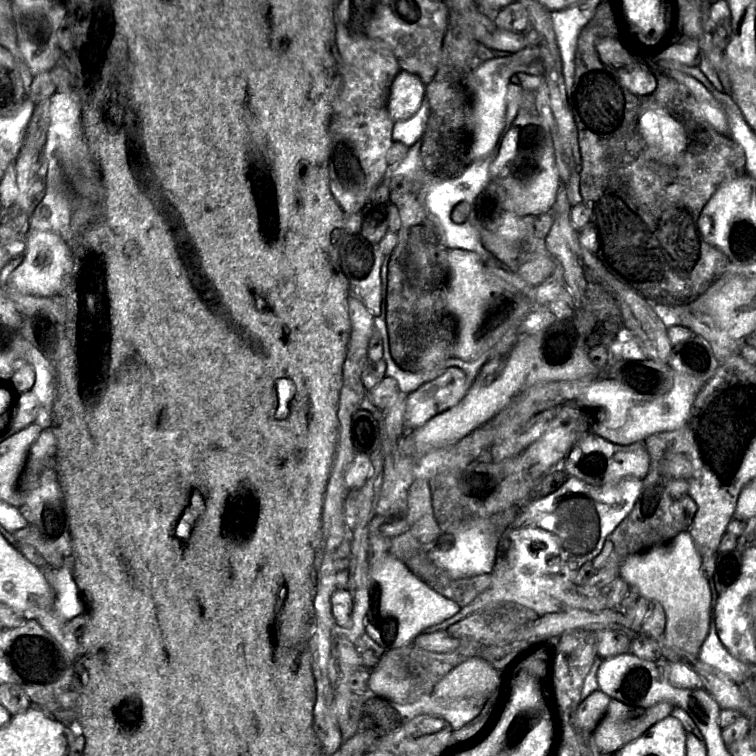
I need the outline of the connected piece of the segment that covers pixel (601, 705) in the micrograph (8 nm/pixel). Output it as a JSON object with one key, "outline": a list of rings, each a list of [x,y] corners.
{"outline":[[[597,689],[581,700],[574,714],[574,728],[583,737],[591,736],[606,714],[611,700],[606,693]]]}

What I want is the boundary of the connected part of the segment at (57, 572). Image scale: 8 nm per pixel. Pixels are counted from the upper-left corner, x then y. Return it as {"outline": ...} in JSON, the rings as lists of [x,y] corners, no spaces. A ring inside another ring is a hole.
{"outline":[[[72,556],[65,558],[65,564],[60,569],[48,567],[48,582],[56,592],[54,609],[59,619],[66,622],[84,613],[84,606],[72,575]]]}

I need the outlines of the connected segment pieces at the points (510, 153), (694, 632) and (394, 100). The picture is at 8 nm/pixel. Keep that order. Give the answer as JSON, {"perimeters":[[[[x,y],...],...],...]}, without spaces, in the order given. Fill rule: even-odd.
{"perimeters":[[[[536,102],[535,111],[518,109],[515,119],[503,136],[496,158],[489,165],[489,175],[491,182],[505,189],[514,203],[514,211],[517,215],[538,216],[550,211],[560,186],[560,177],[555,164],[551,135],[536,112]]],[[[689,531],[680,532],[663,546],[629,556],[620,567],[620,577],[630,587],[636,588],[640,597],[659,602],[662,605],[666,616],[665,643],[673,650],[679,650],[698,657],[702,644],[709,633],[711,592],[708,580],[702,571],[702,557]]],[[[400,70],[392,81],[387,109],[393,121],[411,118],[421,106],[426,85],[414,74]]]]}

